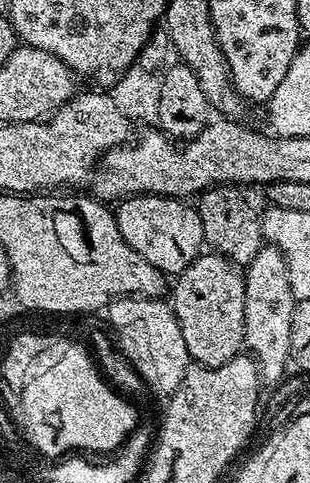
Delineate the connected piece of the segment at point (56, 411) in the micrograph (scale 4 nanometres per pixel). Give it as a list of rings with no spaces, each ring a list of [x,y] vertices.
[[[71,344],[57,364],[43,368],[23,387],[27,390],[27,398],[22,398],[21,408],[29,437],[35,438],[45,452],[57,452],[70,445],[83,446],[88,452],[115,452],[137,426],[135,410],[127,403],[130,401],[103,376],[86,345]]]

